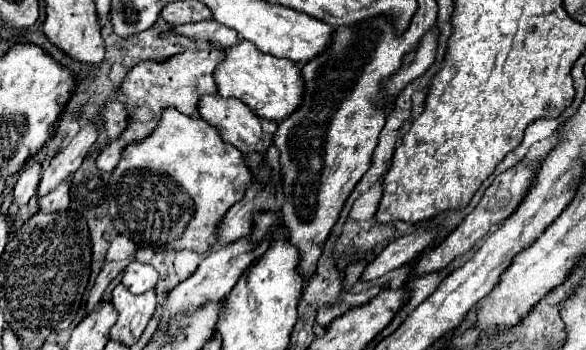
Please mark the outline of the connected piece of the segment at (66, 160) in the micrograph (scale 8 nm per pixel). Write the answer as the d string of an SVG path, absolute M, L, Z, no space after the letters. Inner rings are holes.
M93 124L79 130L79 134L43 168L39 188L35 192L37 198L43 198L55 186L59 186L67 176L71 176L83 162L89 146L97 140L97 128Z

